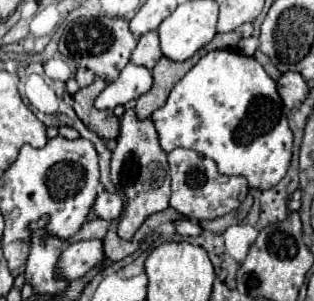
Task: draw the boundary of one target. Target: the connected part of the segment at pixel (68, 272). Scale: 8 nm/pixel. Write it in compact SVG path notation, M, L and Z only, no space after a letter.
M89 239L89 241L77 241L69 243L59 259L59 273L67 279L81 279L87 271L91 271L95 265L99 265L105 257L103 241L101 239Z

